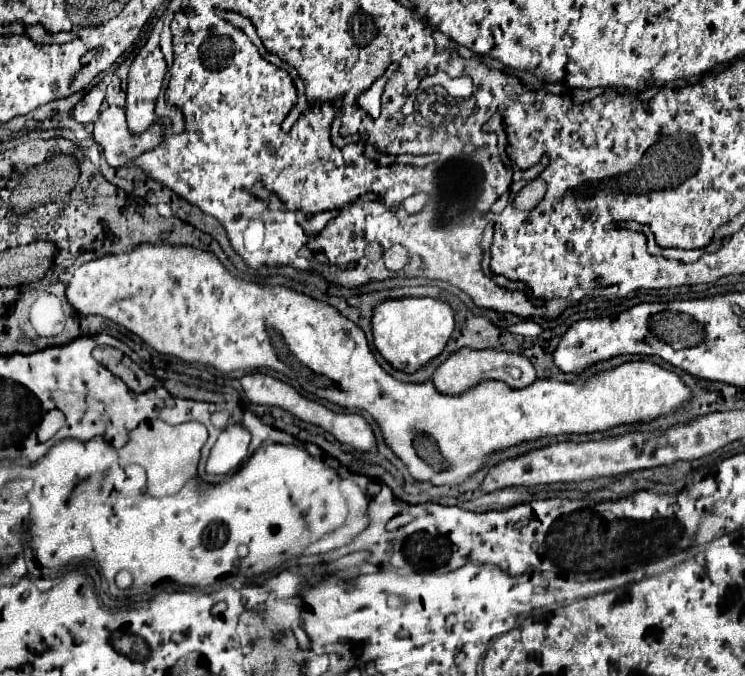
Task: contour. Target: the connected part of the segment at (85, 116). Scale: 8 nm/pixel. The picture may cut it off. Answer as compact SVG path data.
M94 85L90 91L86 91L82 101L74 107L74 119L78 123L94 123L100 115L102 101L104 101L104 89Z

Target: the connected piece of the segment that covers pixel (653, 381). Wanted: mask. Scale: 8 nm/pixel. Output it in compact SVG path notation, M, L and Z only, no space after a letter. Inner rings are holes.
M142 243L142 245L136 245L132 247L130 251L126 253L108 253L108 255L102 255L98 259L92 259L88 263L84 263L82 267L78 267L78 271L74 273L74 277L70 279L68 283L68 289L66 289L66 297L70 301L70 305L82 313L82 315L100 315L100 317L106 317L118 325L124 325L130 333L138 335L144 343L148 343L152 349L156 349L158 353L164 353L164 355L174 355L186 363L204 363L204 365L212 365L214 369L222 371L222 373L232 373L232 371L256 371L256 369L274 369L274 371L280 371L288 377L294 377L300 381L300 385L304 387L304 391L320 397L320 399L326 399L330 403L336 403L344 409L364 409L368 411L374 421L380 425L380 431L384 435L384 441L388 443L388 447L406 463L410 475L416 479L416 481L432 481L434 485L458 485L462 483L466 477L470 477L472 473L476 473L482 465L484 465L484 459L486 455L498 451L498 449L506 449L506 447L512 447L512 445L518 445L522 441L530 441L530 439L538 439L538 437L544 437L544 435L560 435L560 433L592 433L592 431L606 431L606 429L612 429L616 425L624 425L624 423L636 423L636 421L646 421L646 419L654 419L658 415L664 415L664 413L670 413L674 409L680 409L688 399L690 399L690 389L684 385L684 381L672 373L672 371L666 371L662 369L660 365L654 365L650 361L628 361L628 363L622 363L610 371L600 371L592 377L588 377L584 383L562 383L562 381L552 381L552 379L536 379L532 385L524 387L524 389L512 389L508 387L506 383L502 381L482 381L474 387L470 387L470 391L464 391L460 395L444 395L444 393L438 393L436 387L432 385L432 381L424 381L424 383L402 383L394 377L390 377L380 365L378 361L374 359L374 353L370 351L368 343L366 343L366 337L364 337L364 331L352 323L348 317L340 315L340 311L336 311L336 307L330 307L328 303L322 303L322 301L316 301L304 293L298 293L290 287L282 287L278 285L278 291L270 291L270 287L266 285L260 285L260 283L254 283L254 281L244 281L244 279L238 279L234 277L232 273L226 271L226 267L218 261L218 257L210 251L200 251L196 247L190 247L190 245L154 245L154 243ZM268 329L274 329L278 331L284 341L288 343L288 349L290 353L308 369L308 377L302 377L298 373L294 373L288 365L284 365L278 357L276 357L276 351L274 347L270 345L270 335L268 335ZM418 433L426 433L430 435L436 443L438 443L438 451L442 455L442 469L436 469L432 465L428 465L424 459L420 459L412 447L412 439L418 435Z

